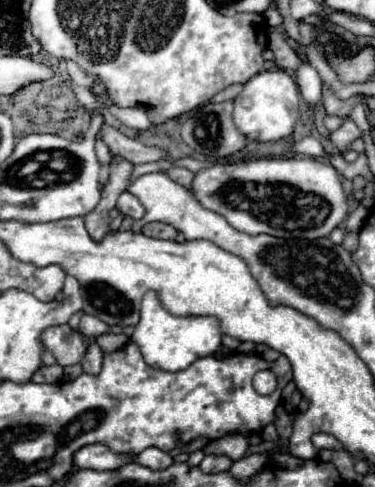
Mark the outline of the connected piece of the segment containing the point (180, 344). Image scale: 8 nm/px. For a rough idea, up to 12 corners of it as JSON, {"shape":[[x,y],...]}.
{"shape":[[143,296],[131,340],[149,366],[185,370],[221,346],[217,318]]}

